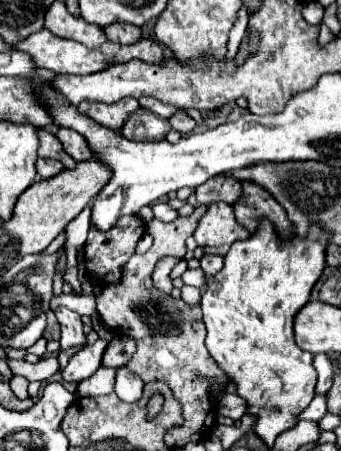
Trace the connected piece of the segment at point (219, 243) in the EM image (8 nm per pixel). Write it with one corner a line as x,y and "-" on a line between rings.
213,201
207,205
205,215
199,219
193,237
205,253
225,257
235,241
249,237
249,231
235,221
231,205
223,201

